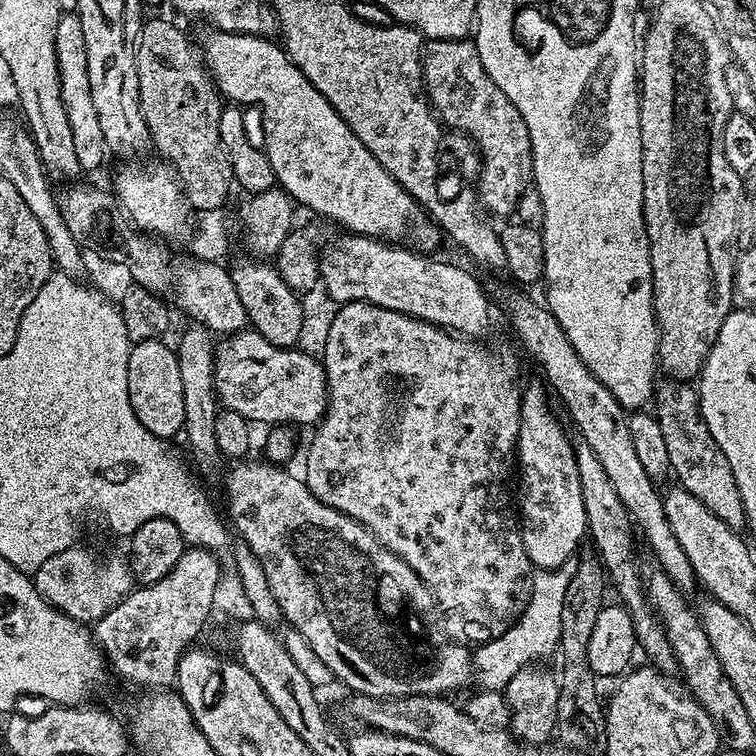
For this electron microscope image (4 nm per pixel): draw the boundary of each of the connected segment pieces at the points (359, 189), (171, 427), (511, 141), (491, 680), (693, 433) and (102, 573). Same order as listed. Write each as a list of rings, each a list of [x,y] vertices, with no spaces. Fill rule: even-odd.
[[[208,30],[202,43],[204,66],[208,69],[216,91],[225,101],[236,106],[253,104],[260,108],[264,119],[264,140],[262,147],[268,156],[270,166],[274,166],[276,183],[283,188],[297,205],[305,204],[312,212],[333,220],[336,224],[348,228],[349,233],[357,236],[374,236],[378,240],[389,242],[403,241],[408,232],[407,243],[417,252],[435,253],[435,248],[442,241],[440,228],[422,211],[419,204],[393,176],[383,168],[358,142],[350,126],[336,113],[334,106],[298,70],[298,66],[275,39],[263,36],[239,36],[237,32],[217,32]]]
[[[163,339],[147,340],[133,344],[128,359],[128,389],[130,390],[130,406],[134,406],[134,414],[150,434],[165,442],[171,441],[171,436],[179,437],[184,430],[186,409],[182,399],[182,370],[178,370],[176,349]]]
[[[468,38],[428,40],[424,46],[424,90],[441,125],[467,135],[480,154],[483,168],[478,179],[478,195],[484,211],[493,217],[511,217],[534,180],[530,130],[522,122],[518,106],[486,74],[475,43]]]
[[[535,569],[529,579],[528,600],[516,622],[498,638],[488,640],[473,651],[474,672],[484,680],[485,690],[503,691],[510,678],[531,665],[536,658],[556,650],[561,634],[561,616],[566,596],[567,575],[555,569]]]
[[[664,378],[664,381],[660,385],[658,384],[655,385],[657,388],[654,415],[658,426],[662,426],[662,438],[666,438],[666,451],[670,454],[670,472],[673,477],[676,475],[675,483],[679,487],[685,488],[690,494],[694,494],[694,498],[698,498],[698,502],[702,502],[706,506],[706,510],[718,514],[718,518],[722,518],[722,522],[726,522],[737,530],[743,529],[745,527],[744,507],[742,506],[742,496],[738,494],[738,482],[734,482],[734,470],[730,470],[730,462],[726,462],[726,454],[722,454],[722,450],[718,450],[714,438],[702,418],[697,389],[691,383],[673,378]]]
[[[83,546],[54,554],[33,575],[33,584],[45,601],[80,623],[92,624],[129,595],[136,584],[132,565],[124,555],[100,554]]]

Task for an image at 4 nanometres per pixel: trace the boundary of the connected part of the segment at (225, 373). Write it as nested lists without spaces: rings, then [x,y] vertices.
[[[255,330],[233,332],[225,340],[228,341],[216,348],[216,395],[227,411],[242,414],[256,426],[319,425],[328,411],[328,379],[324,365],[317,357],[315,360],[310,353],[300,352],[299,347],[274,346]]]

